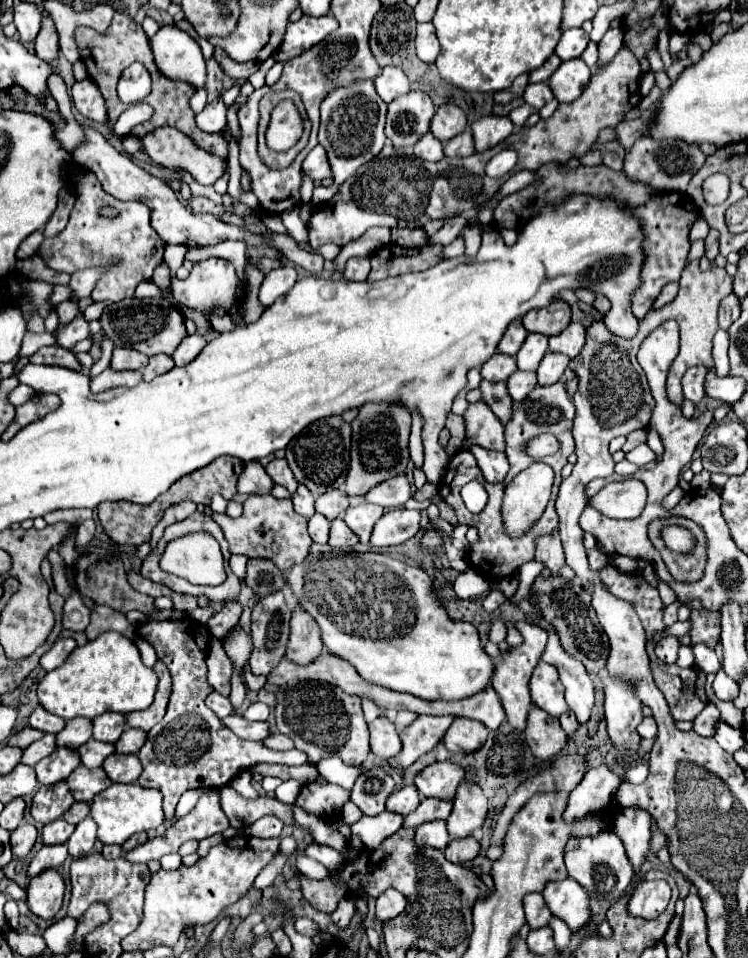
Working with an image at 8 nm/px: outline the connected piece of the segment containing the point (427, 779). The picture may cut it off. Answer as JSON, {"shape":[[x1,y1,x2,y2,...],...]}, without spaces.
{"shape":[[452,761,432,763,416,775,416,789,424,797,452,801,456,787,464,779,464,769]]}

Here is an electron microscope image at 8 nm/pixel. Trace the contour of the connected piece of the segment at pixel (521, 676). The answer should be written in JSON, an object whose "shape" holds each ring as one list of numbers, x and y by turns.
{"shape":[[518,621,514,625,520,629,520,633,524,637,524,643,520,647,512,647,508,651,508,657,504,661,496,663,496,671,494,671,494,677,492,677,492,687,494,687,494,691,498,693,498,697,502,701,502,707,506,711,506,719,512,725,512,729,524,731,526,729,528,711,530,711,530,705,532,705,530,691,528,691,528,681,532,677,534,667,538,665,538,661,542,657,542,651,546,649,548,631,546,629,540,629,540,627,534,627,528,621]]}

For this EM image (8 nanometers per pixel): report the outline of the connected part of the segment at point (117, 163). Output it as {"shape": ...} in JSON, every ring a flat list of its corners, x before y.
{"shape":[[82,125,84,131,84,143,80,143,74,151,70,151,72,159,80,165,84,165,86,169,90,169,98,181,102,183,102,187,114,195,116,199,124,199,124,201,144,201,150,211,152,211,152,229,160,235,160,239,164,243,176,243,176,245,188,245,188,247,204,247,204,245,218,245,224,239,242,239,248,247,272,247,276,251,280,251,286,259,290,259,292,263,304,267,310,273,320,273,324,269,324,257,318,253,310,253,298,247,298,243,294,239,290,239,288,235,278,235,268,231,266,235,258,235,252,233,244,227,238,227,234,223,224,223,220,219,216,219,210,213,200,213,194,215,190,211,188,205,184,205,174,191,158,177,146,173,142,167,138,167,132,159,128,159,126,155,122,155,120,151,116,151,100,131]]}

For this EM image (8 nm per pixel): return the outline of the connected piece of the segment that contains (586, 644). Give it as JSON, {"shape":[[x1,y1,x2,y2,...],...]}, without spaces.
{"shape":[[536,577,530,587,530,597,542,609,544,619,556,627,564,651,568,655,572,655,574,659,582,661,582,665,586,667,588,673,598,675,600,671,604,671,606,659,610,653,610,645,608,645,606,633,602,631,602,627,596,619,596,613,590,605,590,595,586,591,582,591,580,583,576,579,568,581,562,577,548,577,548,579]]}

